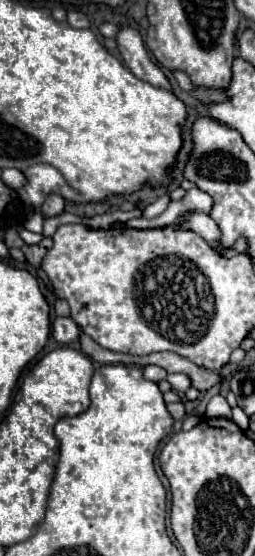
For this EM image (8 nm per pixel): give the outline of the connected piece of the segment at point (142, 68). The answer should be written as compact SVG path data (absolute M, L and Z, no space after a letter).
M120 26L118 28L116 42L118 42L118 50L122 54L124 64L140 80L150 82L152 86L160 86L160 88L172 90L172 84L166 78L164 70L156 62L152 62L152 58L148 56L148 50L144 46L144 42L140 42L140 40L142 40L142 36L140 36L138 30L134 30L130 26Z

